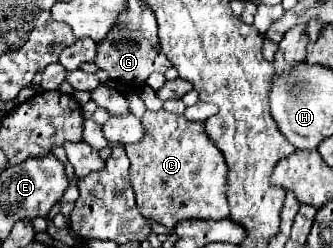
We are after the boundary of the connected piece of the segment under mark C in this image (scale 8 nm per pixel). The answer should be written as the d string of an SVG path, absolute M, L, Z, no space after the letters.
M160 109L146 111L142 125L142 139L136 145L126 147L130 159L130 179L140 213L168 229L184 219L220 220L228 217L228 167L222 151L206 135L204 123L192 123L184 115Z

